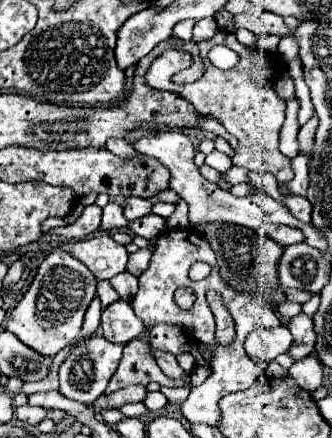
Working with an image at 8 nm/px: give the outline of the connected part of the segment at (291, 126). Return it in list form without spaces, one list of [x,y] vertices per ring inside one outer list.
[[[290,99],[286,101],[288,109],[286,109],[286,121],[284,121],[284,127],[280,131],[280,151],[294,159],[298,155],[298,131],[300,131],[300,125],[298,125],[298,109],[300,109],[300,103],[298,99]]]

